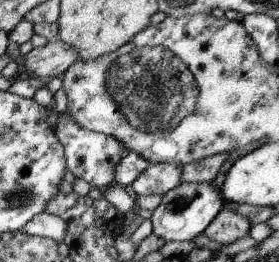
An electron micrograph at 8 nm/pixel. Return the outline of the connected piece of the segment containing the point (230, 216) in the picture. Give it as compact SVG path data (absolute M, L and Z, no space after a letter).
M224 206L222 210L211 220L211 223L203 230L203 234L220 245L231 244L242 238L249 232L250 223L247 218Z

